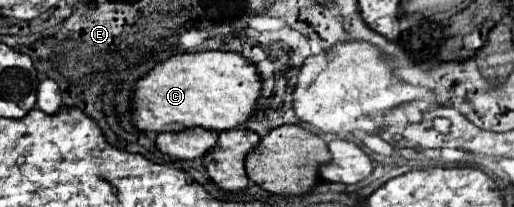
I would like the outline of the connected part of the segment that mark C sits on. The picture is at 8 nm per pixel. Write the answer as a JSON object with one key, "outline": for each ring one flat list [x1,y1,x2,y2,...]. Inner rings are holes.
{"outline":[[205,50,193,54,177,54,151,68,151,72,143,74,137,80,135,92,131,94,131,120,133,126,143,132,181,132,183,128,203,126,211,132,223,132,231,128,239,128,247,116,255,110,257,98,261,94,261,78,253,64,249,64,241,54,221,52,221,50]]}

